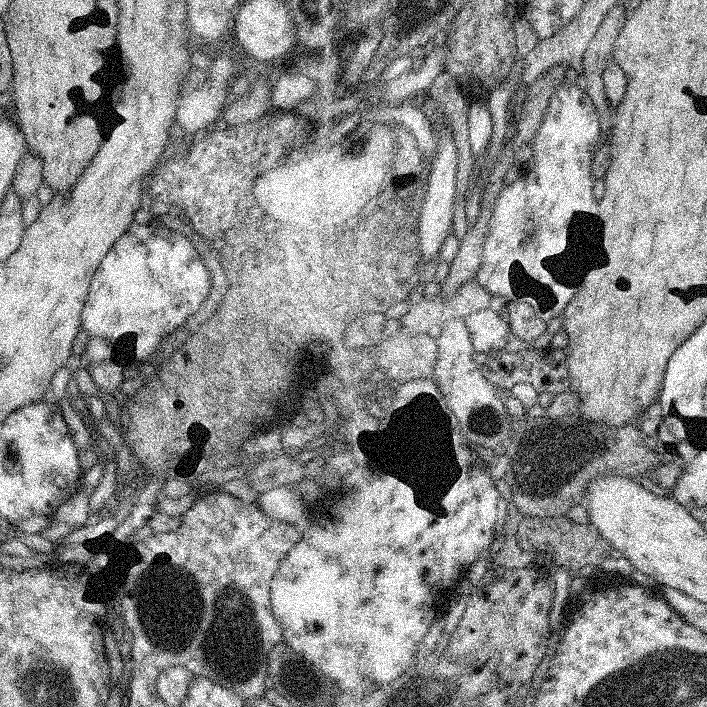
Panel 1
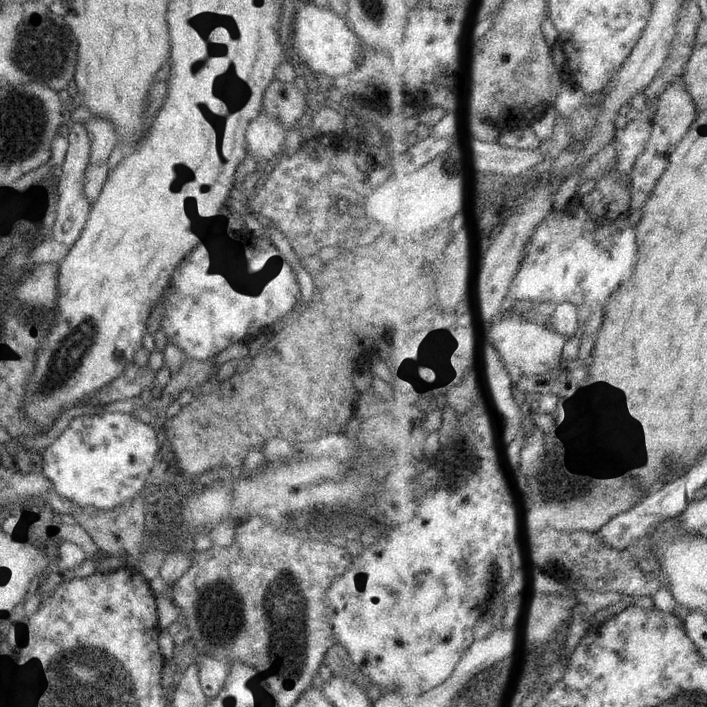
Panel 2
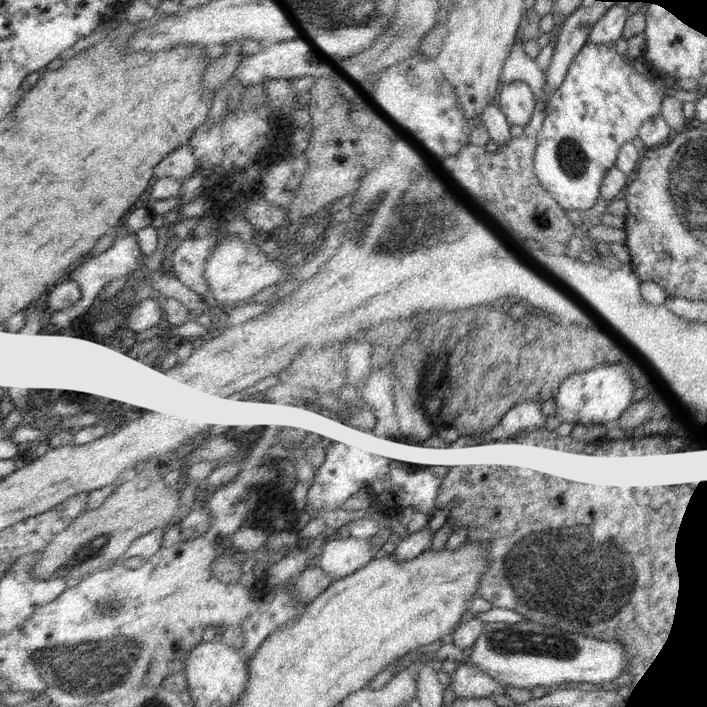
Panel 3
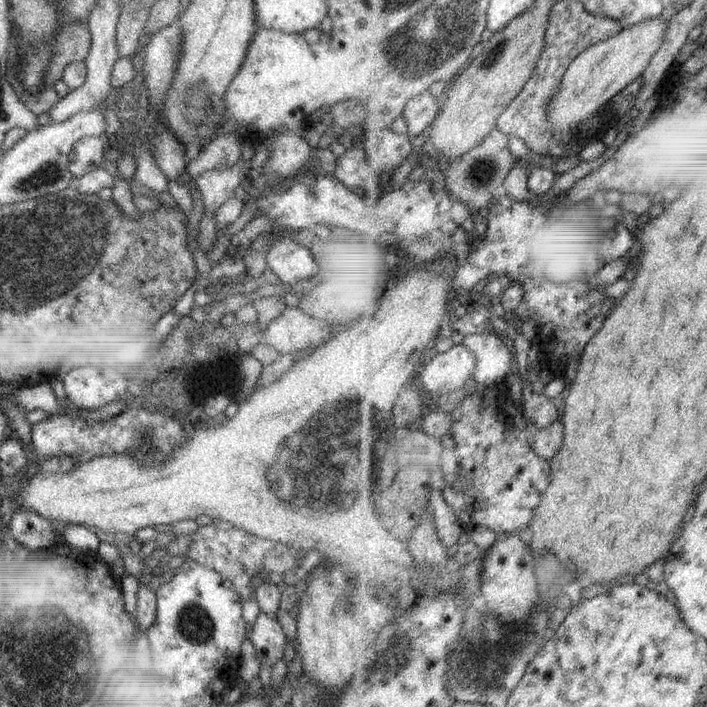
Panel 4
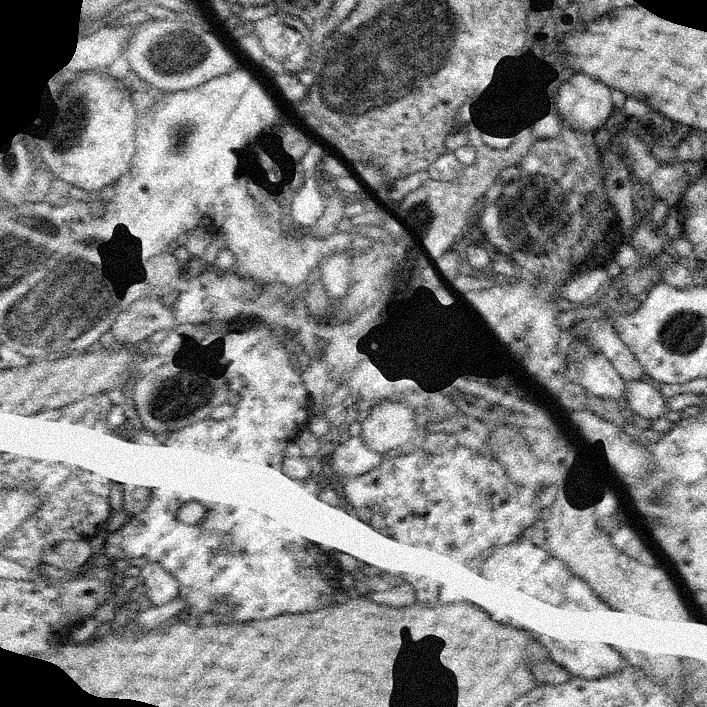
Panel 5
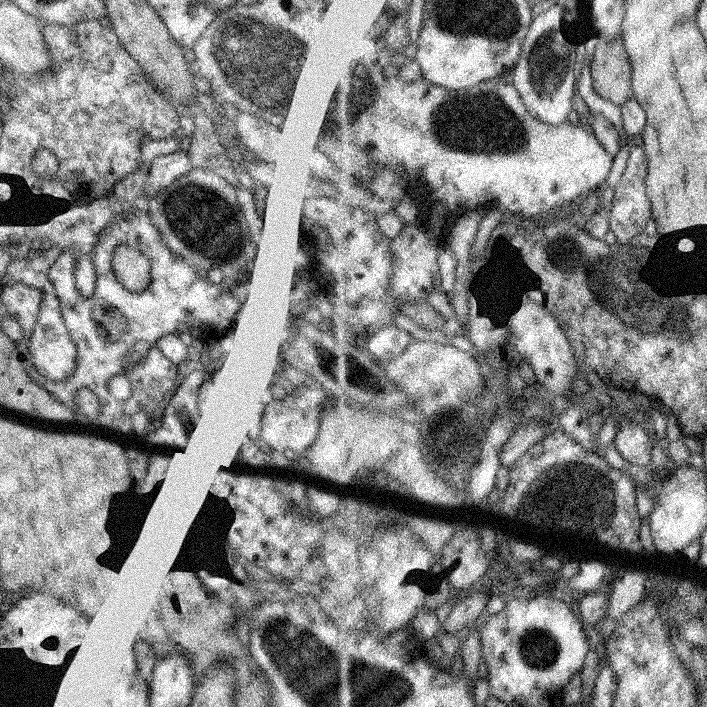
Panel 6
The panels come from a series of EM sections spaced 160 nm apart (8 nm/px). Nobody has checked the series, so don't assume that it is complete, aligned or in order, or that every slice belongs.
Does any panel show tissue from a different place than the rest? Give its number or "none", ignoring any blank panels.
none

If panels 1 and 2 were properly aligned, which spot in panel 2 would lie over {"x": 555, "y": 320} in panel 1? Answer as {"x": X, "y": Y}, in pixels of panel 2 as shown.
{"x": 589, "y": 335}

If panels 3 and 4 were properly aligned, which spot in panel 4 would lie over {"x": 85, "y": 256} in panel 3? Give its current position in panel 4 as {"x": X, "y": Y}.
{"x": 594, "y": 307}

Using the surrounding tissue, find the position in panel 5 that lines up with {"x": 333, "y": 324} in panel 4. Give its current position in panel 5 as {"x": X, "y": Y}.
{"x": 379, "y": 316}

